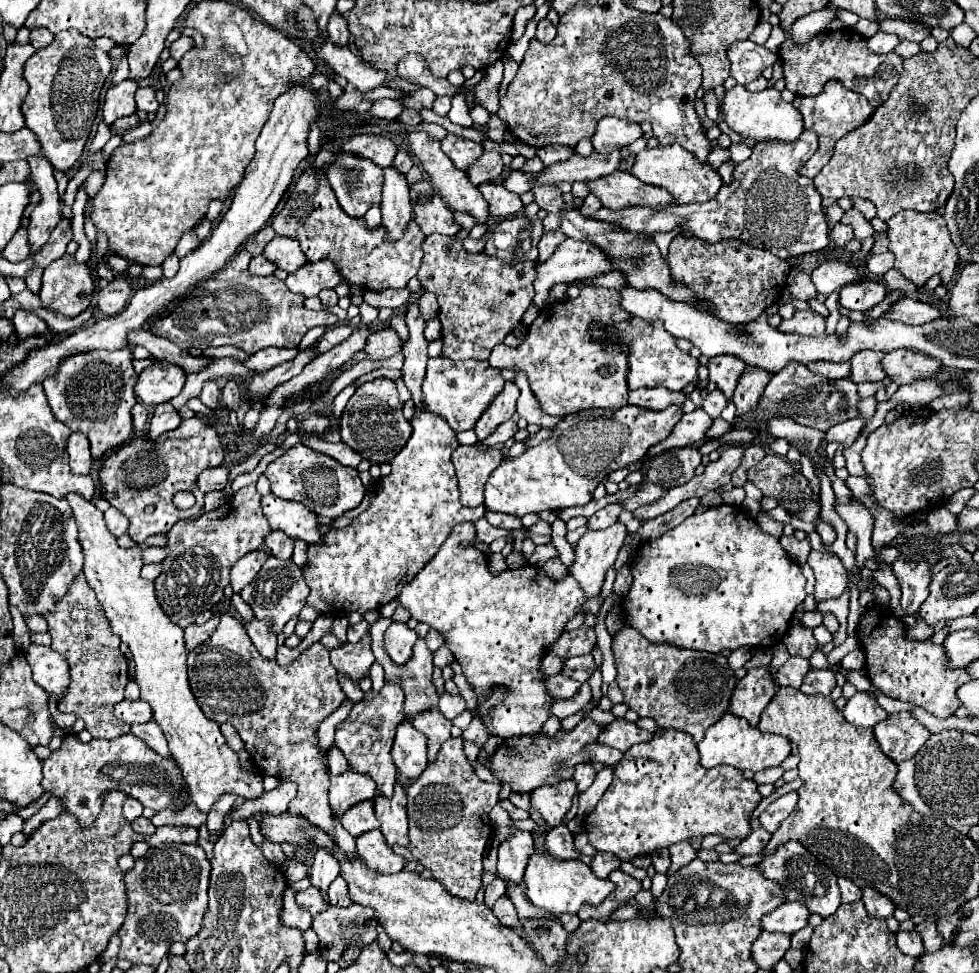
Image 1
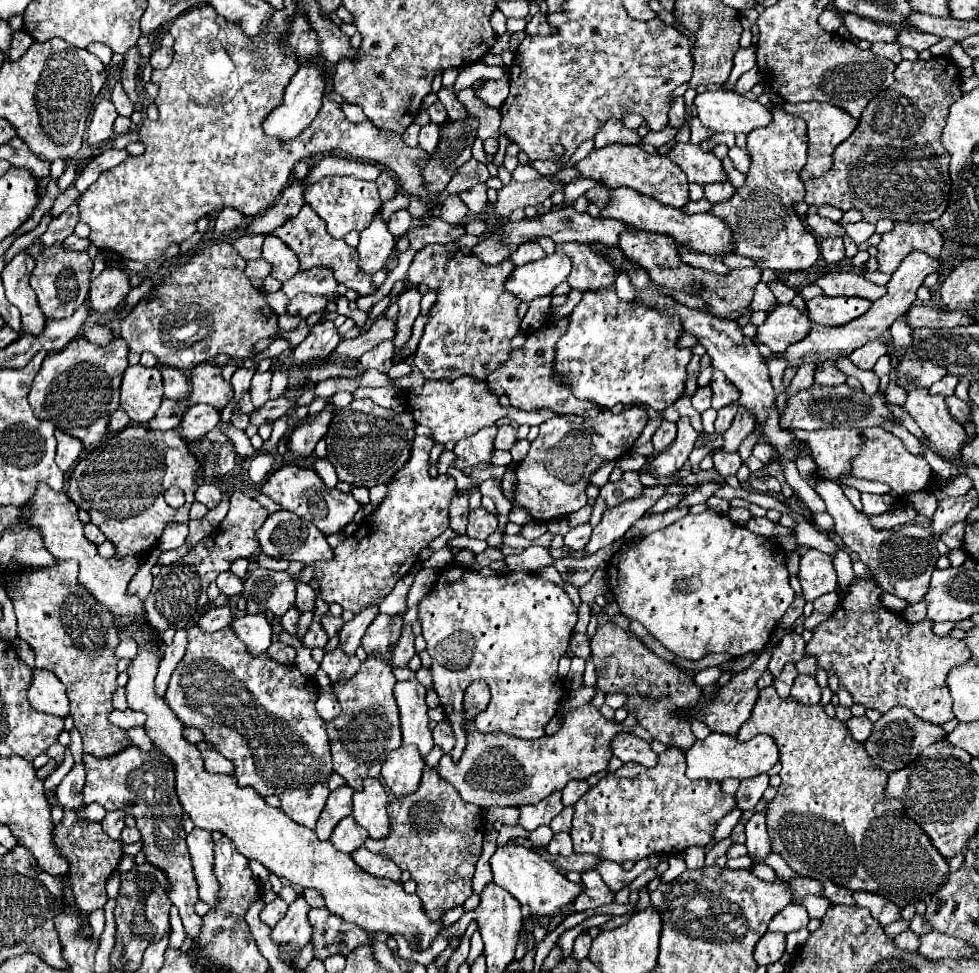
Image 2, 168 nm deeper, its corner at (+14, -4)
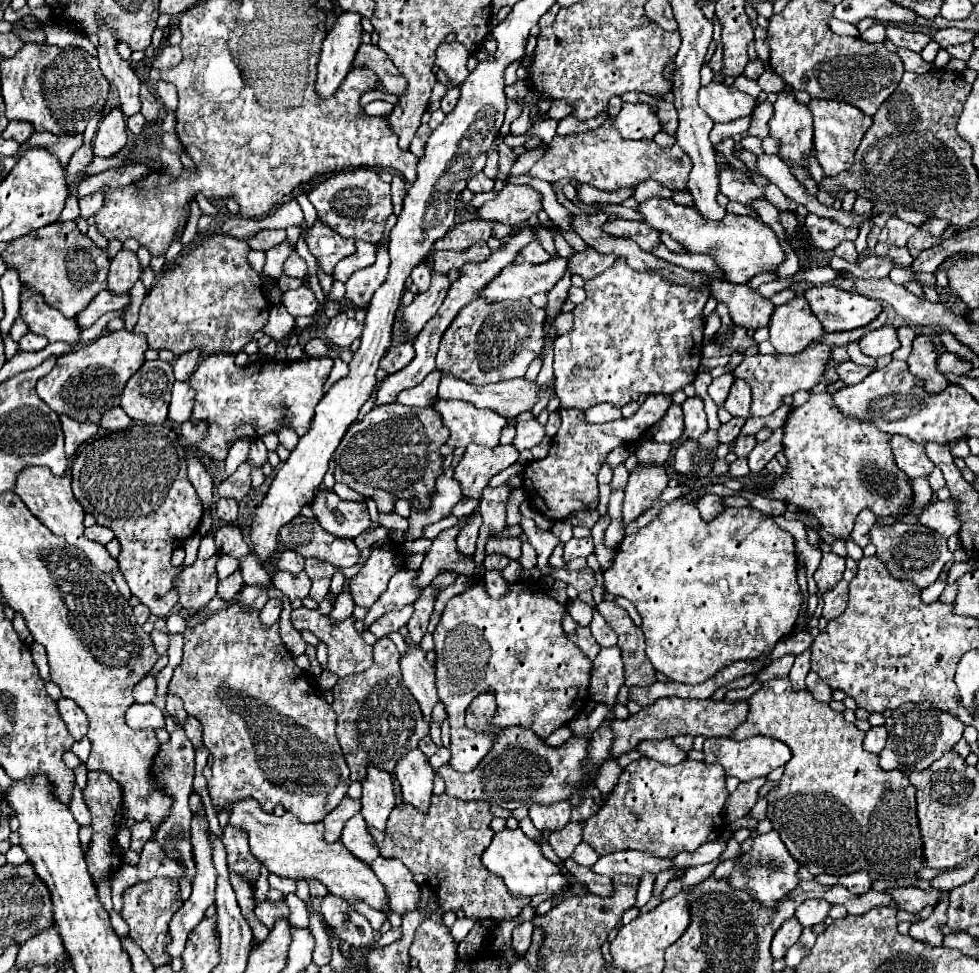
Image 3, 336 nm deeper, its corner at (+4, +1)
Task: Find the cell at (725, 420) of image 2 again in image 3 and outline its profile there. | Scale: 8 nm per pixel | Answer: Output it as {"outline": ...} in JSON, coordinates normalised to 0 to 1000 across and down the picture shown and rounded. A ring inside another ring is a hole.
{"outline":[[[748,430],[746,434],[742,434],[742,436],[735,438],[735,442],[733,442],[733,452],[740,454],[740,456],[750,454],[758,438],[760,438],[760,430]]]}

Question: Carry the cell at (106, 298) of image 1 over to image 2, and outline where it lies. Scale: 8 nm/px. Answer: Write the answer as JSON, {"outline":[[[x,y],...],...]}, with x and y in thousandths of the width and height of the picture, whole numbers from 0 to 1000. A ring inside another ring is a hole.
{"outline":[[[110,272],[96,289],[92,295],[92,313],[96,320],[108,322],[108,320],[116,320],[127,305],[133,299],[133,291],[131,291],[131,281],[125,274],[118,272]]]}

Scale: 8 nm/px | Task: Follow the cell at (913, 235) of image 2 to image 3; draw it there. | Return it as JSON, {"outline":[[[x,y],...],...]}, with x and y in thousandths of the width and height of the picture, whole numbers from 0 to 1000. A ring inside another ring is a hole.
{"outline":[[[923,253],[923,255],[911,254],[906,263],[911,266],[911,269],[915,271],[915,273],[921,273],[921,275],[925,275],[925,273],[930,273],[932,271],[932,263],[930,263],[930,259],[927,259],[927,255]]]}

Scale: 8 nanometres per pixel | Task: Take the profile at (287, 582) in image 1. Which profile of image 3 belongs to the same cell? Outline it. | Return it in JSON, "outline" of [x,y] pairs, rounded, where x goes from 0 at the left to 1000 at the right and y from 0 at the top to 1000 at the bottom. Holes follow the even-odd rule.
{"outline":[[[280,588],[278,600],[284,606],[288,606],[296,617],[302,617],[302,615],[308,617],[315,613],[315,606],[317,606],[317,594],[313,592],[313,588],[306,588],[306,590]]]}

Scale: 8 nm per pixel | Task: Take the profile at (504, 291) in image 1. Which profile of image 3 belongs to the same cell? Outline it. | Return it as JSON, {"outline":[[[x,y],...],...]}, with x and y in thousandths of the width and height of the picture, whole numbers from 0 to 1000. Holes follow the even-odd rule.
{"outline":[[[494,306],[482,308],[468,321],[468,325],[454,341],[445,366],[445,378],[478,395],[503,395],[521,388],[533,388],[539,380],[539,374],[554,360],[556,325],[558,325],[556,317],[547,317],[541,308],[531,308],[531,310],[494,310]]]}

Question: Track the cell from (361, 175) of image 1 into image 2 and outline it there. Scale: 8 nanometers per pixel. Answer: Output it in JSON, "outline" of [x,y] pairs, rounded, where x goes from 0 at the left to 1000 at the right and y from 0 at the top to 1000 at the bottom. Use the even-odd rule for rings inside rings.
{"outline":[[[347,180],[331,182],[325,188],[315,190],[311,196],[311,209],[315,209],[319,217],[329,227],[333,227],[333,235],[337,242],[341,242],[341,246],[351,246],[351,242],[355,242],[358,237],[374,235],[390,211],[384,188],[368,186],[364,182],[347,182]]]}

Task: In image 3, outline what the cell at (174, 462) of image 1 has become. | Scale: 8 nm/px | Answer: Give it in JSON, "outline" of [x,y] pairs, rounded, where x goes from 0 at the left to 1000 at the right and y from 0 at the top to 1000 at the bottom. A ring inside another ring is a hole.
{"outline":[[[139,434],[129,442],[112,444],[90,454],[74,477],[74,504],[86,526],[98,532],[98,539],[116,545],[118,555],[125,561],[121,580],[133,602],[135,613],[143,615],[143,619],[149,621],[155,631],[163,635],[172,633],[182,619],[176,594],[184,588],[184,584],[178,584],[174,580],[174,571],[180,563],[188,559],[192,551],[200,549],[206,532],[206,514],[190,491],[188,460],[184,458],[182,446],[170,436],[155,438]]]}

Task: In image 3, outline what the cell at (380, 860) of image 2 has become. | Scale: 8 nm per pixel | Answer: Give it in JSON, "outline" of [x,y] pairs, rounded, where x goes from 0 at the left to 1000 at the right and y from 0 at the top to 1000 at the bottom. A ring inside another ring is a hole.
{"outline":[[[386,880],[378,890],[396,915],[400,937],[415,939],[417,935],[425,935],[425,929],[429,927],[427,909],[423,906],[421,896],[407,882]]]}

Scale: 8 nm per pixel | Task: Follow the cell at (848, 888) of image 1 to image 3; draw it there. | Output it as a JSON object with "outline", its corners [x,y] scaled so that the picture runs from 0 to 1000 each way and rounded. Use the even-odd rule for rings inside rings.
{"outline":[[[874,896],[866,900],[858,900],[856,909],[866,913],[870,919],[885,919],[889,915],[889,902],[885,896]]]}

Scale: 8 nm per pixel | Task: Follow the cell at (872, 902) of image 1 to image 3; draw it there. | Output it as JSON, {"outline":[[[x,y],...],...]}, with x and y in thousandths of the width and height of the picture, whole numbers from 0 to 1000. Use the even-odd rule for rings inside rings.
{"outline":[[[927,911],[927,913],[907,913],[905,919],[911,921],[911,925],[917,929],[917,935],[925,935],[925,937],[940,937],[944,931],[952,929],[956,931],[960,925],[960,917],[958,915],[950,915],[944,917],[940,913]]]}

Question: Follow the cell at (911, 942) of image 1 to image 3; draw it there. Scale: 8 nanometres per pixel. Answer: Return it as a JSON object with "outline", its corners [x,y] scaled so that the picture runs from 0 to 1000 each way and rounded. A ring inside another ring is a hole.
{"outline":[[[961,916],[961,925],[958,927],[958,931],[954,933],[952,941],[946,943],[946,946],[940,946],[940,948],[934,948],[932,954],[930,954],[930,962],[934,966],[940,966],[940,968],[946,968],[950,972],[962,972],[962,958],[958,956],[960,950],[966,950],[966,933],[969,929],[969,916]]]}

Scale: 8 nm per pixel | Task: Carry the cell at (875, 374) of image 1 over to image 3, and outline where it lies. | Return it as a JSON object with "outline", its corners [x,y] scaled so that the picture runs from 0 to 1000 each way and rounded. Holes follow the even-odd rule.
{"outline":[[[907,333],[901,335],[899,339],[893,339],[893,341],[885,343],[876,354],[878,354],[878,360],[885,366],[891,366],[891,368],[911,364],[913,360],[919,358],[919,351],[915,347],[915,337],[907,335]]]}

